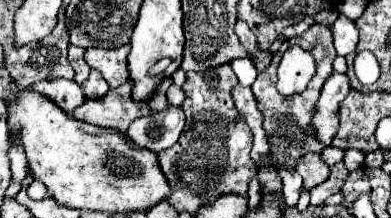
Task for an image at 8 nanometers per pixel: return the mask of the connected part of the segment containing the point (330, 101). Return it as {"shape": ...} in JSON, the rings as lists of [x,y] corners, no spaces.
{"shape":[[[332,75],[324,83],[320,94],[320,103],[316,105],[316,113],[312,119],[312,125],[318,131],[318,139],[322,143],[330,145],[330,141],[336,135],[339,127],[340,103],[348,95],[348,91],[350,91],[350,83],[348,83],[346,75]]]}

